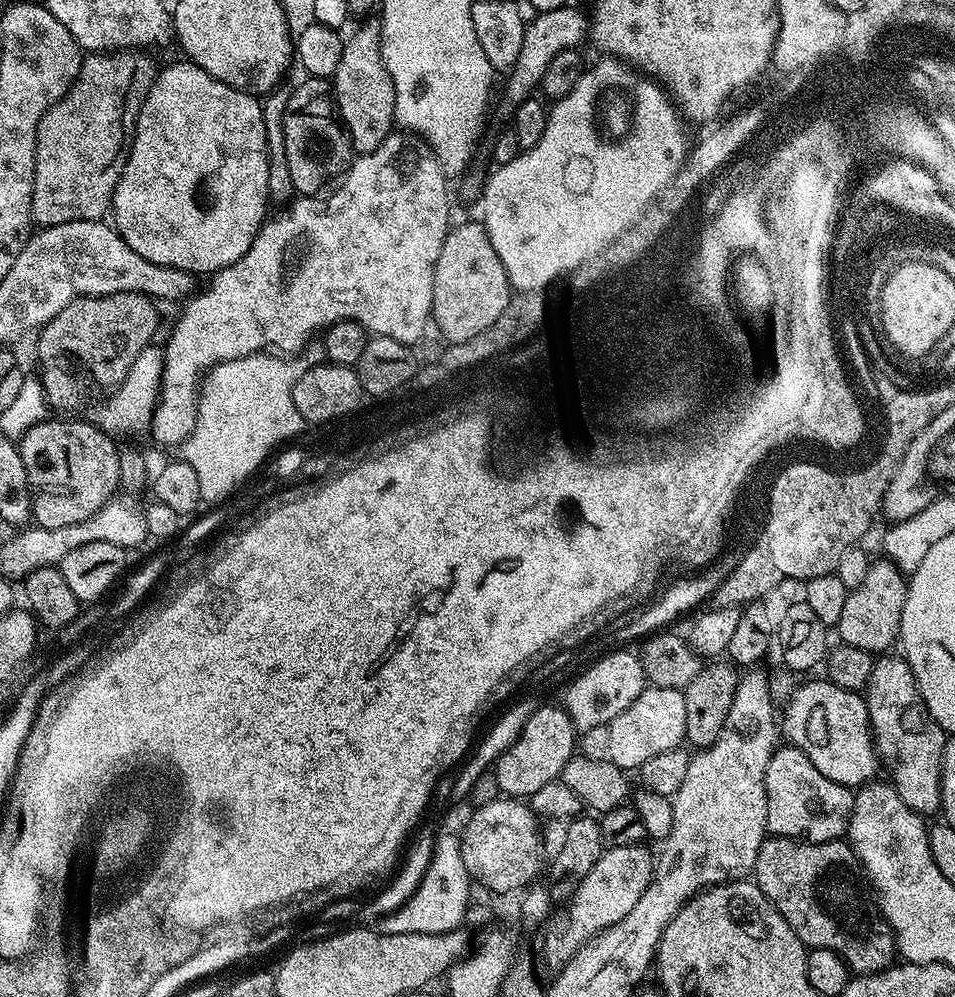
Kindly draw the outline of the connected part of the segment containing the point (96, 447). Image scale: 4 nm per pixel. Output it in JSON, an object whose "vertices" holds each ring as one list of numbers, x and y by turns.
{"vertices":[[46,418,28,428,19,439,20,457,26,467,27,482,32,494,32,517,39,527,58,529,61,526,70,526,71,523,85,521,107,504,115,493,113,490,119,487,119,449,102,428,95,423,92,424,82,420]]}

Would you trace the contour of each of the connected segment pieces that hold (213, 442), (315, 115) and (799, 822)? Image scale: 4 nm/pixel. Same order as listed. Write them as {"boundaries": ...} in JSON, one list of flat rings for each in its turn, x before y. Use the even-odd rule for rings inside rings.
{"boundaries":[[[265,350,243,356,237,360,227,360,208,369,202,380,200,402,196,410,196,424,191,434,179,445,178,452,183,460,194,466,198,474,198,490,201,501,225,501,235,491,235,481,241,479,257,460,265,454,265,449,275,449,283,445,282,437,287,433,301,435,306,421,300,417,294,406,294,386,298,379,298,368,287,364,285,357]],[[324,78,305,81,305,84,291,89,285,110,286,159,295,191,301,196,314,196,325,191,327,180,335,181,353,163,354,153,350,134,344,129,335,103,329,99,329,81]],[[791,746,777,747,766,766,766,802,768,803,768,832,776,836,789,836,792,840,821,844,841,839,847,833,852,818,853,789,845,784,830,782,820,773,814,762]]]}

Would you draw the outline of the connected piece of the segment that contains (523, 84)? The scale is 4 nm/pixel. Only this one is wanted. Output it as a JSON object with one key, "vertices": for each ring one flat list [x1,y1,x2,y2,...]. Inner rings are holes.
{"vertices":[[571,6,539,13,535,19,533,24,531,22,525,27,517,62,506,76,508,81,504,84,504,96,512,106,521,104,523,100,529,99,533,95,542,74,546,74,546,66,550,62,550,58,554,58,554,54,562,54,575,49,580,46,576,44,585,43,588,35,589,17,585,13,583,16,578,9,571,8]]}

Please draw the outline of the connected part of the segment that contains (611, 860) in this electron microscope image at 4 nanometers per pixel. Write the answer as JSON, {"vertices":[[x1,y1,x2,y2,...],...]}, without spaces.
{"vertices":[[628,842,617,843,604,851,590,870,590,874,586,874,586,878,582,878,582,882,575,885,573,892,576,893,573,894,572,901,569,902,568,909,564,912,564,917,556,915,551,917,546,928,548,933,544,936,544,952,550,959,560,960,559,962,571,960,572,956,591,942,597,934,614,926,614,922,622,922,622,918,626,918,626,914,630,914,630,910,634,910,638,898,642,898,642,894,648,888,654,875,654,856,636,844,624,843]]}

